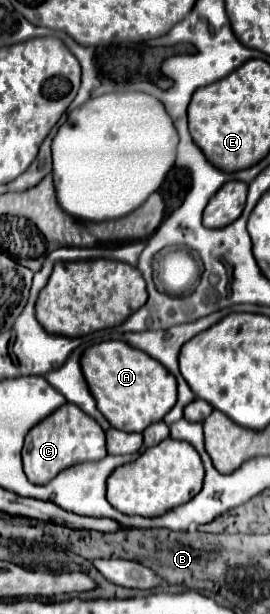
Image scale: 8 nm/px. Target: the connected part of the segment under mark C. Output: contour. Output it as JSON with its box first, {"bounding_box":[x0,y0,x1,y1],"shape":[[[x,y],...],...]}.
{"bounding_box":[23,402,107,484],"shape":[[[67,402],[29,430],[23,446],[23,470],[33,484],[47,484],[63,468],[87,460],[101,460],[105,456],[107,450],[103,428],[81,408]]]}

